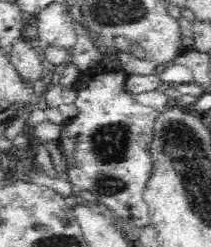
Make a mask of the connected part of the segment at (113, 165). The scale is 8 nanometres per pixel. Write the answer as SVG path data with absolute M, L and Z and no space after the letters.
M121 50L102 55L99 62L91 69L84 71L82 80L75 83L77 96L74 106L78 108L76 117L64 123L60 142L67 156L69 181L82 191L93 194L103 207L115 211L121 220L134 228L145 228L150 224L148 205L144 193L149 180L154 174L154 161L150 145L154 138L156 121L161 116L161 110L145 107L137 102L136 95L125 88L125 80L130 75L121 66Z

